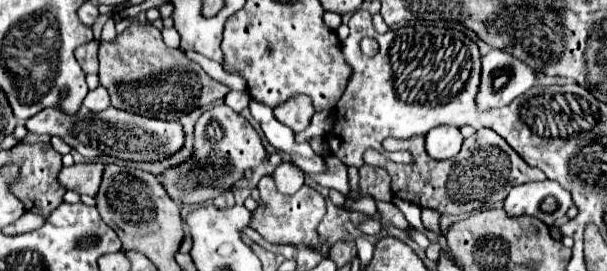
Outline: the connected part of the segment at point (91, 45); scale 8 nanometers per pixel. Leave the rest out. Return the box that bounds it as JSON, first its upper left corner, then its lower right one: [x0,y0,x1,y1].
[75,39,99,73]

